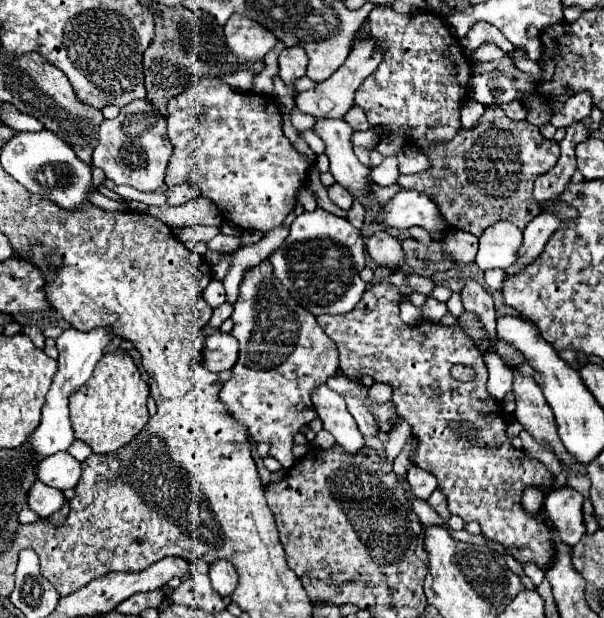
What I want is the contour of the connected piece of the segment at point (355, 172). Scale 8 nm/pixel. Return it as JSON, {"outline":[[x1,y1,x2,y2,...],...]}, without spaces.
{"outline":[[318,119,316,133,326,143,326,155,330,159,330,173,336,183,346,187,364,207,372,205,368,199,374,187,370,169,358,161,352,151,352,129,344,119]]}

